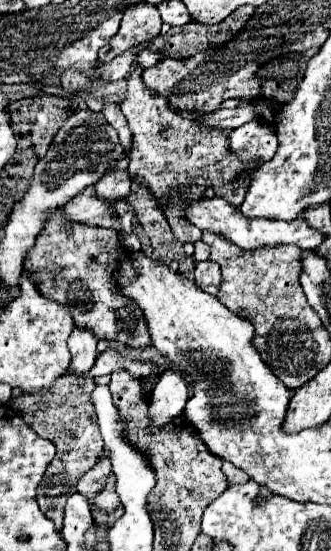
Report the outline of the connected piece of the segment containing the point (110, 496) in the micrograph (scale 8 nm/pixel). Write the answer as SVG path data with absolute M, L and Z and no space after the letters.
M112 473L112 475L108 475L108 479L106 479L106 485L102 487L102 491L94 497L94 507L98 507L100 511L106 511L108 515L112 515L122 503L120 503L120 497L118 497L118 493L116 493L116 489L114 489L114 485L116 485L116 475Z

